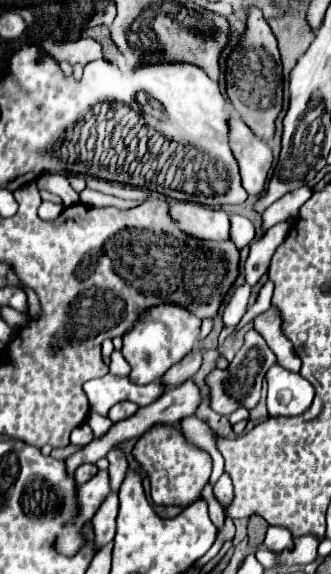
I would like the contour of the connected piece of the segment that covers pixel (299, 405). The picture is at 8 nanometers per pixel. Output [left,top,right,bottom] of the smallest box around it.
[267,363,315,415]

